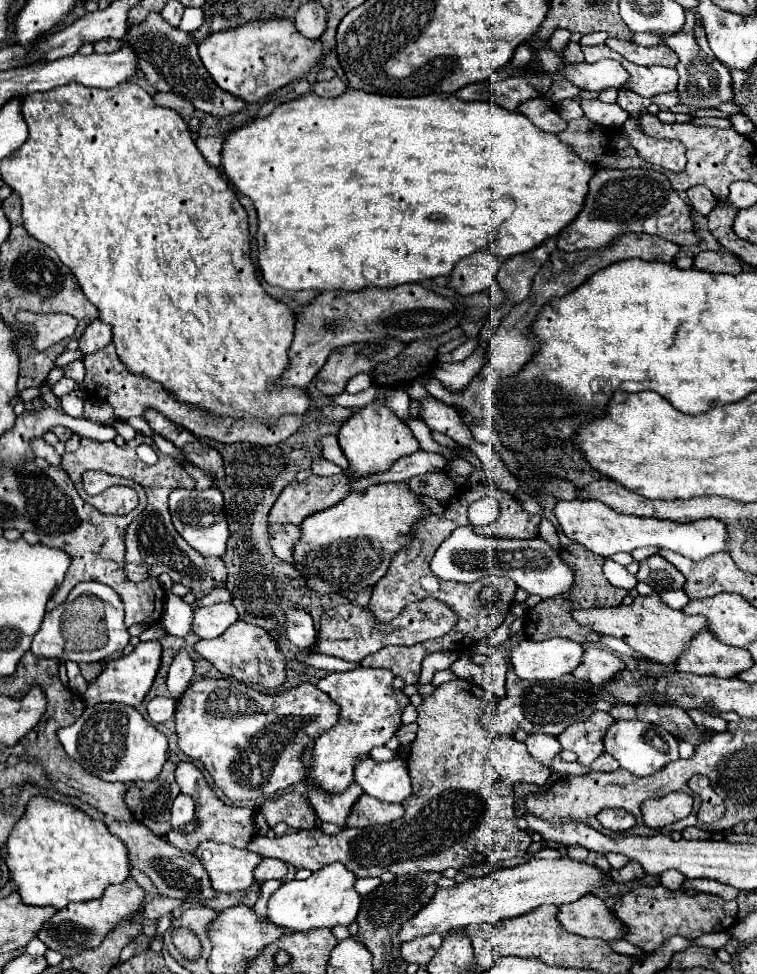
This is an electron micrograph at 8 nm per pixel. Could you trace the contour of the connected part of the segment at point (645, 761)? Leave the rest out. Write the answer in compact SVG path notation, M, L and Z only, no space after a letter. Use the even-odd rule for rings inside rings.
M616 720L604 734L604 750L610 756L614 756L624 770L628 770L628 772L632 772L636 776L654 774L660 768L664 768L668 762L678 760L678 740L670 732L666 732L664 728L656 728L656 726L640 722L640 720ZM648 730L650 730L650 736L648 736ZM654 736L660 736L666 742L666 752L656 750L652 746Z

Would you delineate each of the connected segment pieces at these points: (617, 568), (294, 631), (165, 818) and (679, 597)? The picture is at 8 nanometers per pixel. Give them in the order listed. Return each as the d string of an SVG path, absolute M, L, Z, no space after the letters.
M606 560L604 562L604 576L608 578L608 582L616 588L624 588L624 590L632 590L634 588L634 582L636 578L632 574L626 572L624 566L612 562L612 560Z
M290 608L286 612L286 638L296 644L298 648L310 650L316 644L316 630L312 624L310 614L308 616L300 616L304 610L300 608Z
M170 758L164 764L158 780L128 788L130 796L126 796L126 804L130 804L134 818L150 828L156 836L170 832L170 804L180 794L180 788L174 780L174 770L176 762Z
M670 590L670 592L662 592L660 594L660 598L668 604L668 606L672 606L672 608L678 608L678 610L682 610L686 604L688 604L688 596L682 592L682 590Z

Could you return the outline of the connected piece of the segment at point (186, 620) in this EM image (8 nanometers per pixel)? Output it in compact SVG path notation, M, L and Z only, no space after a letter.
M168 592L164 600L164 628L168 634L174 634L178 638L186 638L192 624L192 606L186 604L180 596L174 596Z

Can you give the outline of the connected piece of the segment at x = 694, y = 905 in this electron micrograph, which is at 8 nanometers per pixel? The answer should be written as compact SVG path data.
M640 886L638 894L638 916L642 930L646 932L636 932L636 890L628 892L620 902L614 906L614 914L618 920L622 920L628 928L626 940L636 944L638 948L646 952L658 950L664 942L668 942L672 936L684 936L684 938L696 938L700 934L708 932L722 932L728 930L736 924L736 914L738 914L738 904L734 900L724 900L720 896L712 894L698 894L698 896L686 896L684 890L670 892L664 886Z

